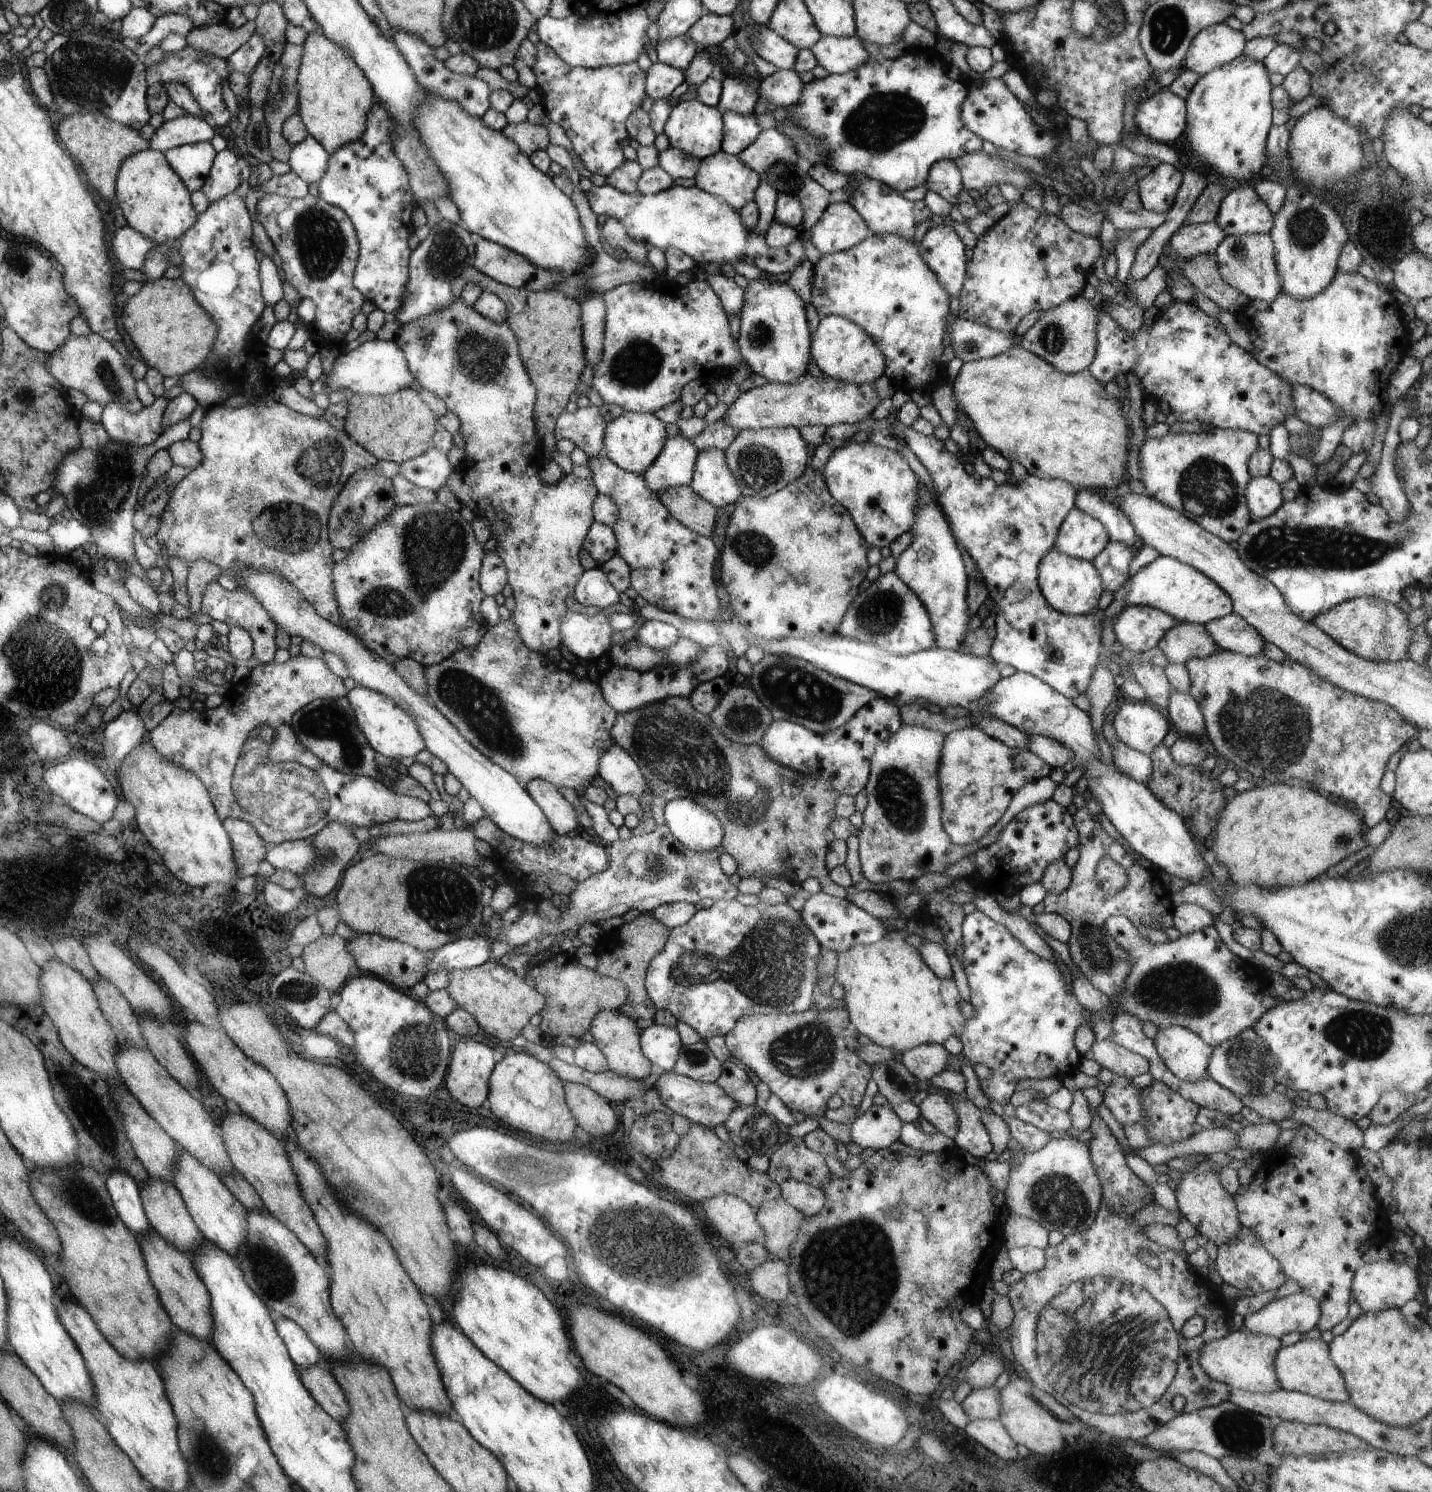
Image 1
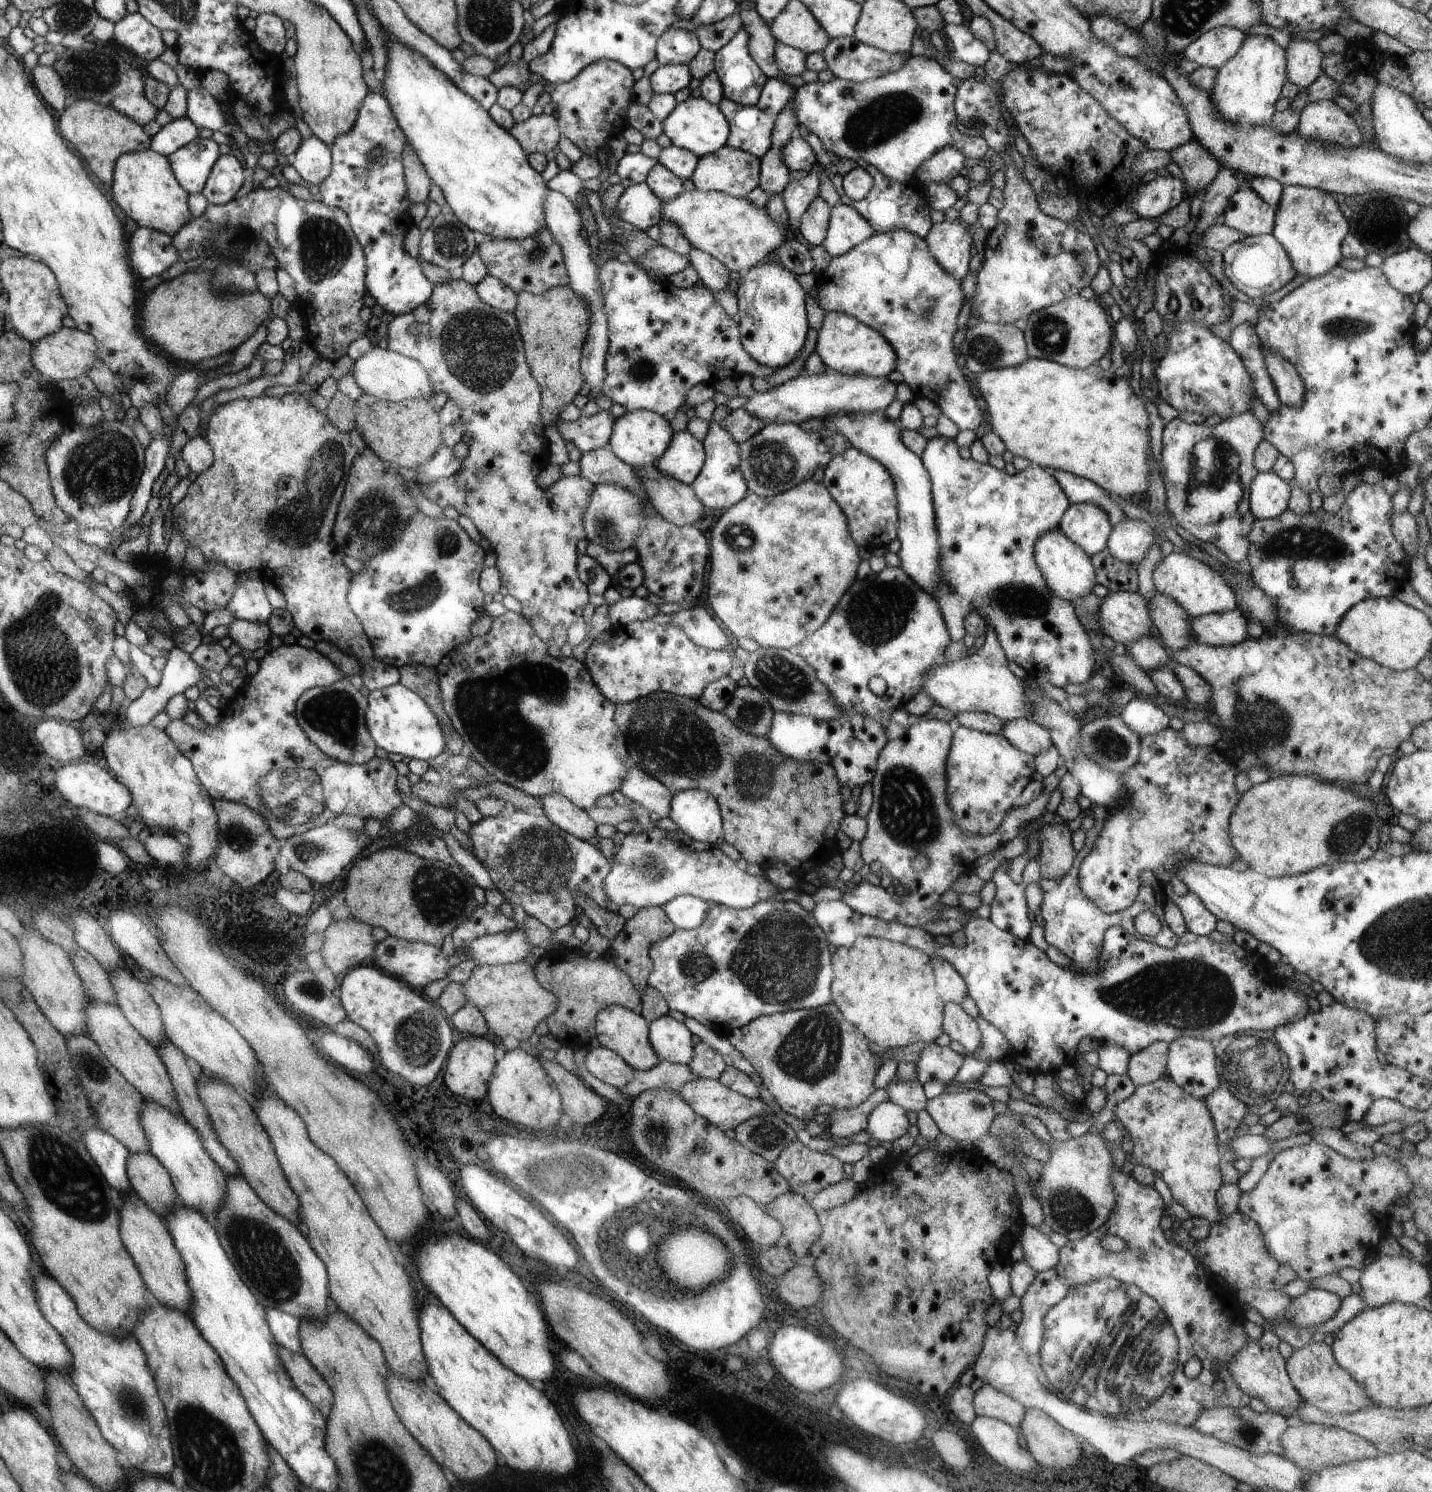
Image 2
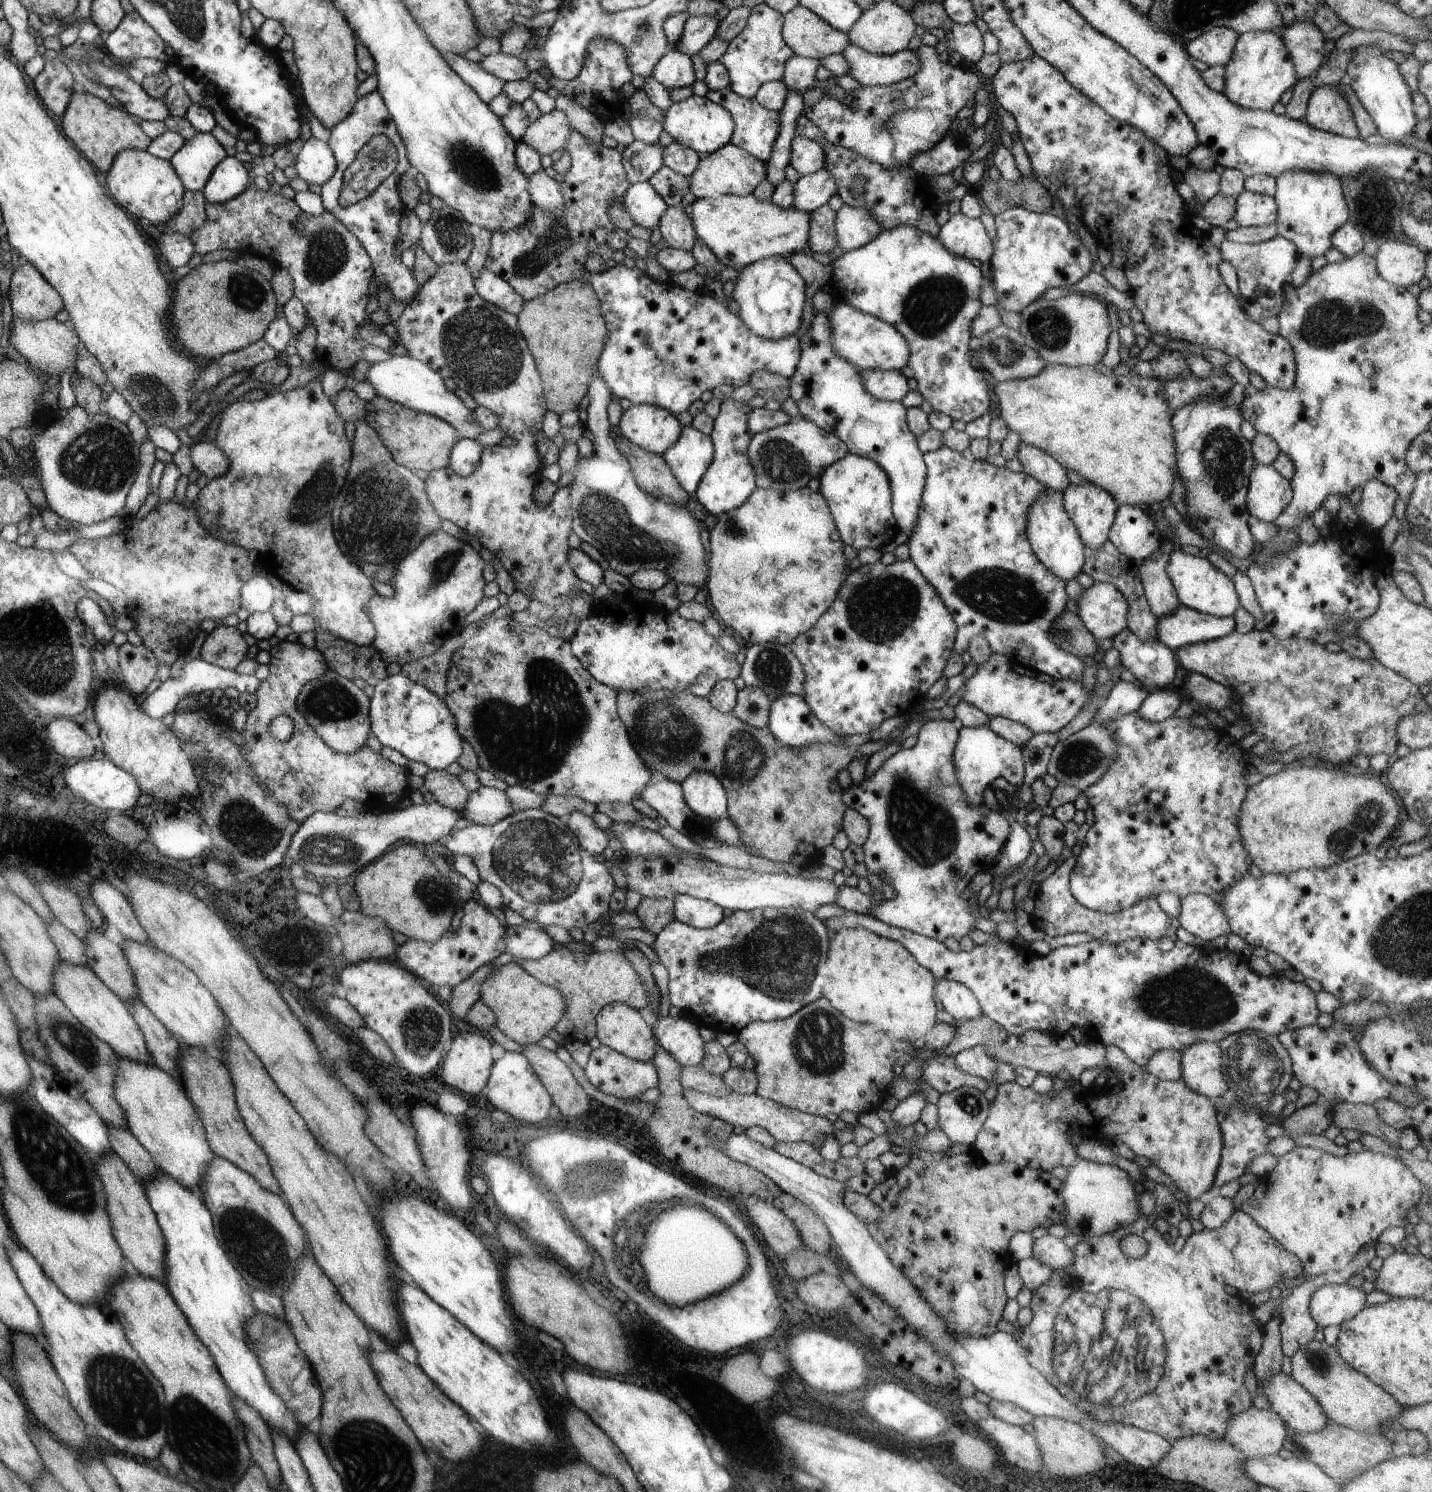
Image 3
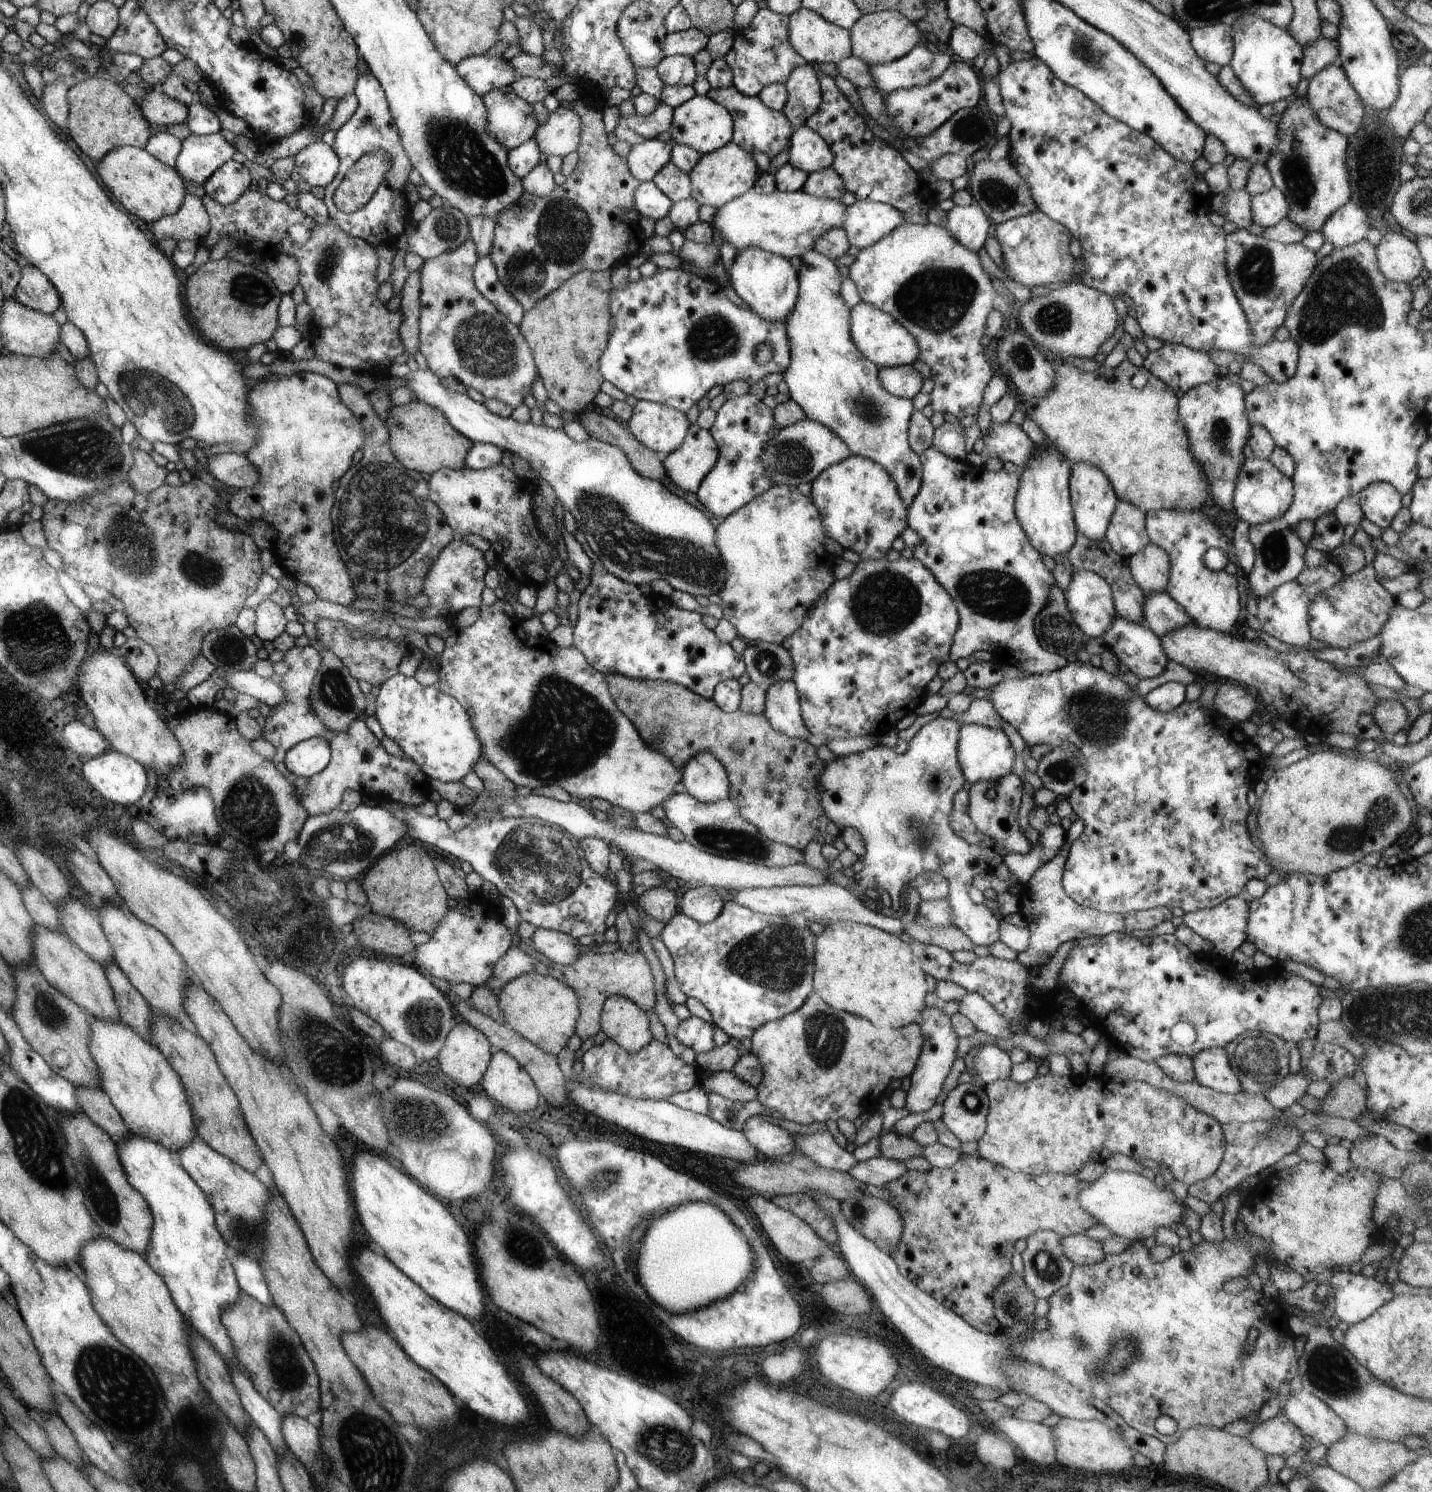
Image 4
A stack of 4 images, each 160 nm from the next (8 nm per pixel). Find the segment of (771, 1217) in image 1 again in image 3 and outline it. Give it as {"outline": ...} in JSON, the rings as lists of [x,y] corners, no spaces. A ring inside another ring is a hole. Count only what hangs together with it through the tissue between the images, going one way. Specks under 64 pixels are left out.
{"outline":[[[781,1193],[772,1204],[796,1225],[806,1247],[821,1256],[833,1248],[828,1227],[820,1216],[803,1202],[796,1200],[791,1194]]]}

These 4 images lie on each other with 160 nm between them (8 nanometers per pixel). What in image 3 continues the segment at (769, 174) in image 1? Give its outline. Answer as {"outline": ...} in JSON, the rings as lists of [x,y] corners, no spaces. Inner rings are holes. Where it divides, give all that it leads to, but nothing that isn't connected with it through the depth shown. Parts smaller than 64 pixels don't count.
{"outline":[[[820,206],[810,212],[808,246],[812,252],[830,254],[836,248],[834,226],[836,213],[828,206]]]}

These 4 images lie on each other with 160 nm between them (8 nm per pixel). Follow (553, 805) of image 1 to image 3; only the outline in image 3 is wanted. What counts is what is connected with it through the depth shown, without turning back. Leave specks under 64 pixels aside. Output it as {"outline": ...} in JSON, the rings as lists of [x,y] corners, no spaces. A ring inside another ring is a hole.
{"outline":[[[577,810],[568,813],[564,818],[567,826],[575,833],[580,840],[580,846],[588,851],[592,856],[602,856],[604,848],[608,846],[609,836],[606,836],[602,829],[596,826],[596,822],[590,816]]]}

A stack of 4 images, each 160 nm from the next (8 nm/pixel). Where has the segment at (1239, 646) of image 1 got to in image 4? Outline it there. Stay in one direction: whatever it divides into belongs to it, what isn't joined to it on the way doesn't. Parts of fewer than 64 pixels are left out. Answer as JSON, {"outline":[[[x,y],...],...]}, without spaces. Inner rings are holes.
{"outline":[[[1166,591],[1145,594],[1142,614],[1142,622],[1159,637],[1176,627],[1195,625]]]}

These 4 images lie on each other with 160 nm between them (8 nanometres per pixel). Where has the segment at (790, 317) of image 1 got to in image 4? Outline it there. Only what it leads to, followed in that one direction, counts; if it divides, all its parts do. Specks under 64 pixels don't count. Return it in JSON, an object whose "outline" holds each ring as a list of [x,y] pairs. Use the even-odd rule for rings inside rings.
{"outline":[[[746,247],[735,254],[733,264],[727,272],[736,294],[752,311],[769,321],[785,321],[796,304],[799,291],[798,273],[783,256],[760,247]]]}

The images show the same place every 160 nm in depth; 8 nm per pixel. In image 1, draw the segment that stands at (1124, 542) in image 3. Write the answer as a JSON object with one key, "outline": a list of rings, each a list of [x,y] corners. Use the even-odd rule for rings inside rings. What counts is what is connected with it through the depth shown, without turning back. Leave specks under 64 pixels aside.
{"outline":[[[1108,542],[1108,545],[1092,560],[1103,588],[1117,592],[1131,577],[1130,562],[1136,557],[1137,550],[1124,546],[1122,542]]]}

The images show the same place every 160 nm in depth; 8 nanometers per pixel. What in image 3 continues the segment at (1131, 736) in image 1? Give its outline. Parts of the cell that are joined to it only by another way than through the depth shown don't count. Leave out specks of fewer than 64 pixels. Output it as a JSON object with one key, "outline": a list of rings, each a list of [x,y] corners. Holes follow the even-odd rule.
{"outline":[[[1177,689],[1156,690],[1142,702],[1136,714],[1146,722],[1162,722],[1172,716],[1184,700]]]}

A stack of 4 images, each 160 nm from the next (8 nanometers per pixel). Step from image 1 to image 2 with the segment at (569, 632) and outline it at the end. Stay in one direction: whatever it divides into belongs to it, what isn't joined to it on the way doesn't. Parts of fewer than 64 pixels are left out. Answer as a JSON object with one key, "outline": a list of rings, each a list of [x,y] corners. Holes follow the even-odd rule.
{"outline":[[[621,598],[608,605],[608,618],[612,626],[626,625],[635,621],[647,621],[658,613],[658,608],[646,598]]]}

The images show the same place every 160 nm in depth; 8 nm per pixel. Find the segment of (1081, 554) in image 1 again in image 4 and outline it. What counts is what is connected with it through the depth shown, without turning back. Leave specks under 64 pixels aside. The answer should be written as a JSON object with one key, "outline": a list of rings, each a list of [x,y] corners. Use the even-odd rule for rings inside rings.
{"outline":[[[1086,461],[1072,463],[1069,491],[1071,494],[1074,522],[1078,532],[1081,532],[1092,540],[1102,540],[1118,501],[1108,477],[1092,463]]]}

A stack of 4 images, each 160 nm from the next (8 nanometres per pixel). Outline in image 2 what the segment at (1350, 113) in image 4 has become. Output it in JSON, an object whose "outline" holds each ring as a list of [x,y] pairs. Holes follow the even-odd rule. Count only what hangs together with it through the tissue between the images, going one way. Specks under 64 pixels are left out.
{"outline":[[[1320,100],[1308,103],[1299,115],[1299,124],[1296,132],[1306,140],[1320,140],[1324,144],[1344,146],[1344,148],[1363,147],[1362,132],[1355,125],[1353,114],[1346,113],[1333,100]]]}

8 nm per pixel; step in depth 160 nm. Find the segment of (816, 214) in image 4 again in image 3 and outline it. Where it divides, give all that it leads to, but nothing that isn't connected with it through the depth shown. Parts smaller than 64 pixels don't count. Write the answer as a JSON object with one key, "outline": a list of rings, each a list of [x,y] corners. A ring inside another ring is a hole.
{"outline":[[[753,193],[739,195],[718,195],[713,198],[698,198],[691,205],[683,207],[695,226],[698,240],[704,242],[723,267],[744,271],[746,266],[772,257],[789,258],[808,248],[810,213],[794,206],[780,208],[768,200],[760,200]]]}

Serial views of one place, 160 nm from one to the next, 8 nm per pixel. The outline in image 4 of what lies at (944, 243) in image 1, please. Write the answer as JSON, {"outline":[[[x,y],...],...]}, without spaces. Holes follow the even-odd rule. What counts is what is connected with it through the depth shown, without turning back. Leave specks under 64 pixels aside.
{"outline":[[[976,201],[965,207],[954,205],[947,215],[946,228],[950,234],[961,245],[977,253],[986,244],[988,237],[994,234],[994,224]]]}

